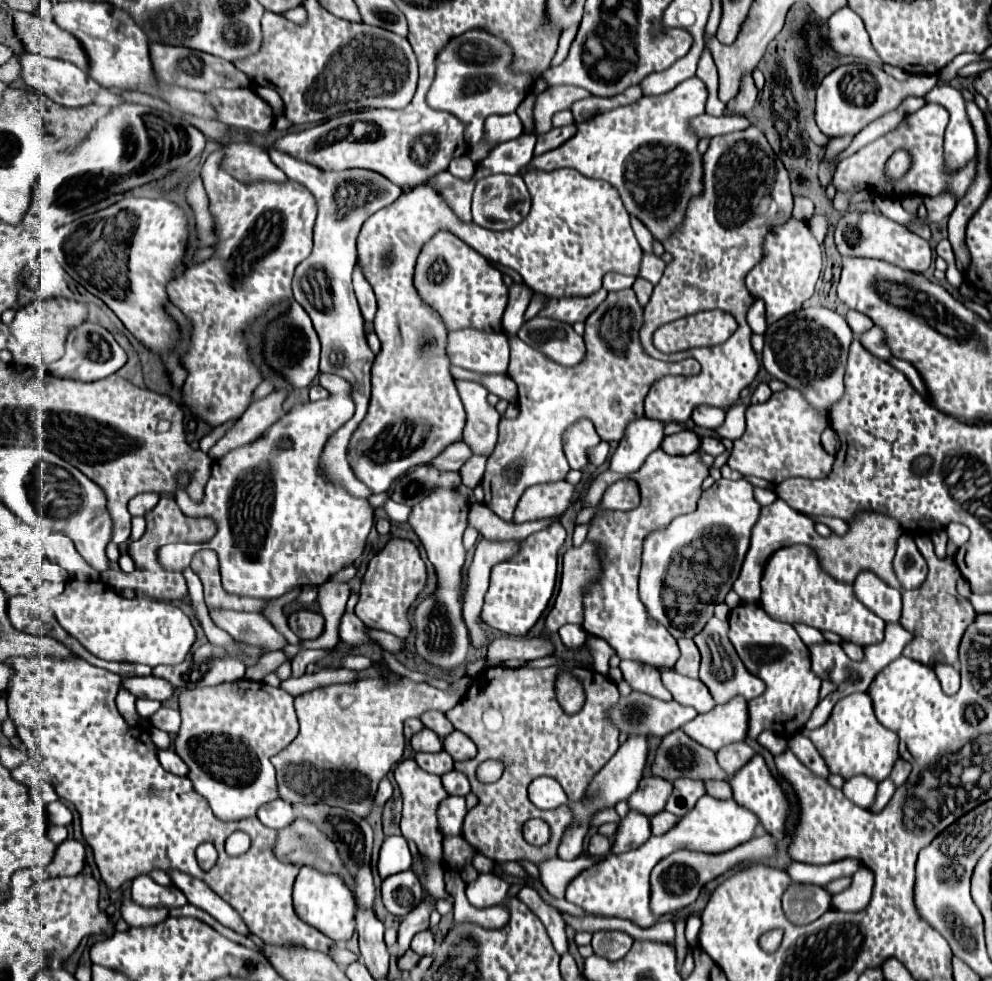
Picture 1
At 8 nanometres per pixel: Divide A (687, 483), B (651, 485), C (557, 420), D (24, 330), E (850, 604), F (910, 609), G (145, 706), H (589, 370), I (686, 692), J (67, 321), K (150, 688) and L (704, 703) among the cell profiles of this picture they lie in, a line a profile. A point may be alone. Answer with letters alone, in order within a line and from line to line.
A B
C H
D J
E
F
G
I L
K

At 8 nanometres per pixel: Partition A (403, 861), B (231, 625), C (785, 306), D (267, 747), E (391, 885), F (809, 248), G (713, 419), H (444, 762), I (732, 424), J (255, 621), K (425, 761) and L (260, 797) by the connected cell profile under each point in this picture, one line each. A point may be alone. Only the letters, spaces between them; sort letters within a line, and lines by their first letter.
A
B J
C F
D L
E
G
H K
I

